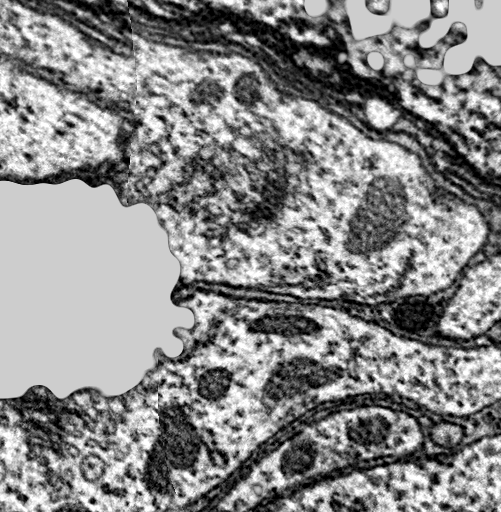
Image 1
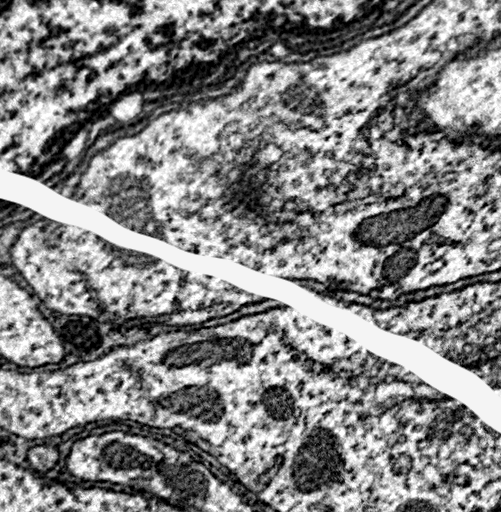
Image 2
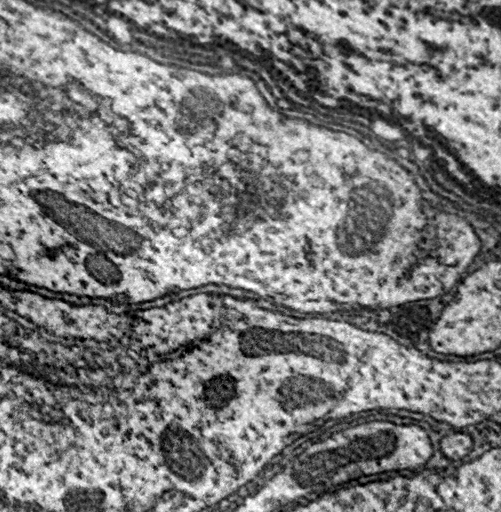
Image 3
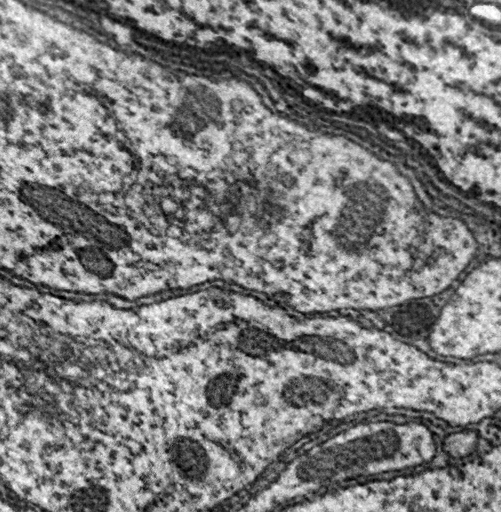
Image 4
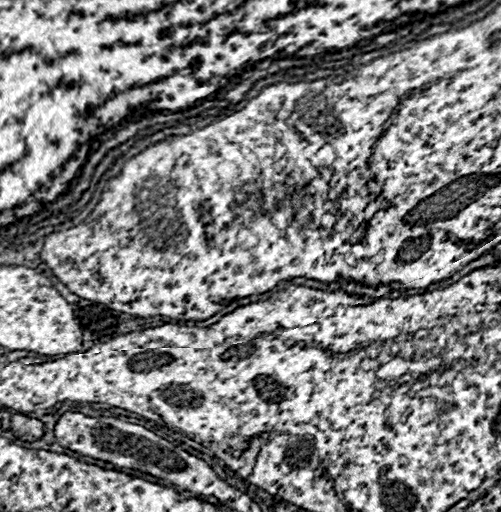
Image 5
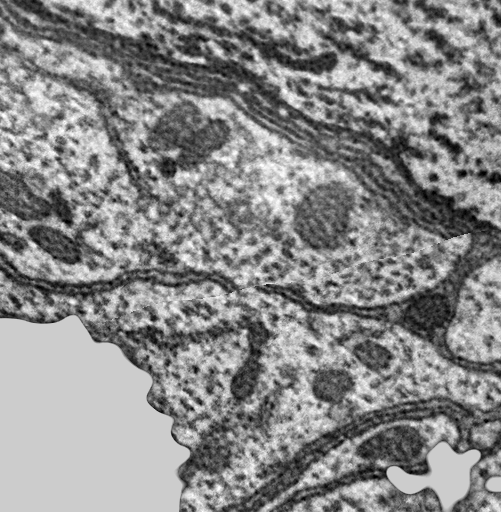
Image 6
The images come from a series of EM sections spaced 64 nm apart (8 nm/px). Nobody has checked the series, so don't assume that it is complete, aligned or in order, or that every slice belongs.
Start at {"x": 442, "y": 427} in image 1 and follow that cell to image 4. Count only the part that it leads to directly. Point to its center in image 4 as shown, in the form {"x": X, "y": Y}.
{"x": 459, "y": 445}

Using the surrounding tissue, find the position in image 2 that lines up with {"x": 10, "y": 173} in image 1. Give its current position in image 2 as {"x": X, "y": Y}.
{"x": 499, "y": 144}

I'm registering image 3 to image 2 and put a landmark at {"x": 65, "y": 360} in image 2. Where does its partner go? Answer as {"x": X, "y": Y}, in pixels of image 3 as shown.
{"x": 428, "y": 347}

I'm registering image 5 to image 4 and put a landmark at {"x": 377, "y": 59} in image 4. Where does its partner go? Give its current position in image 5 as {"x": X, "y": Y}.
{"x": 129, "y": 44}

